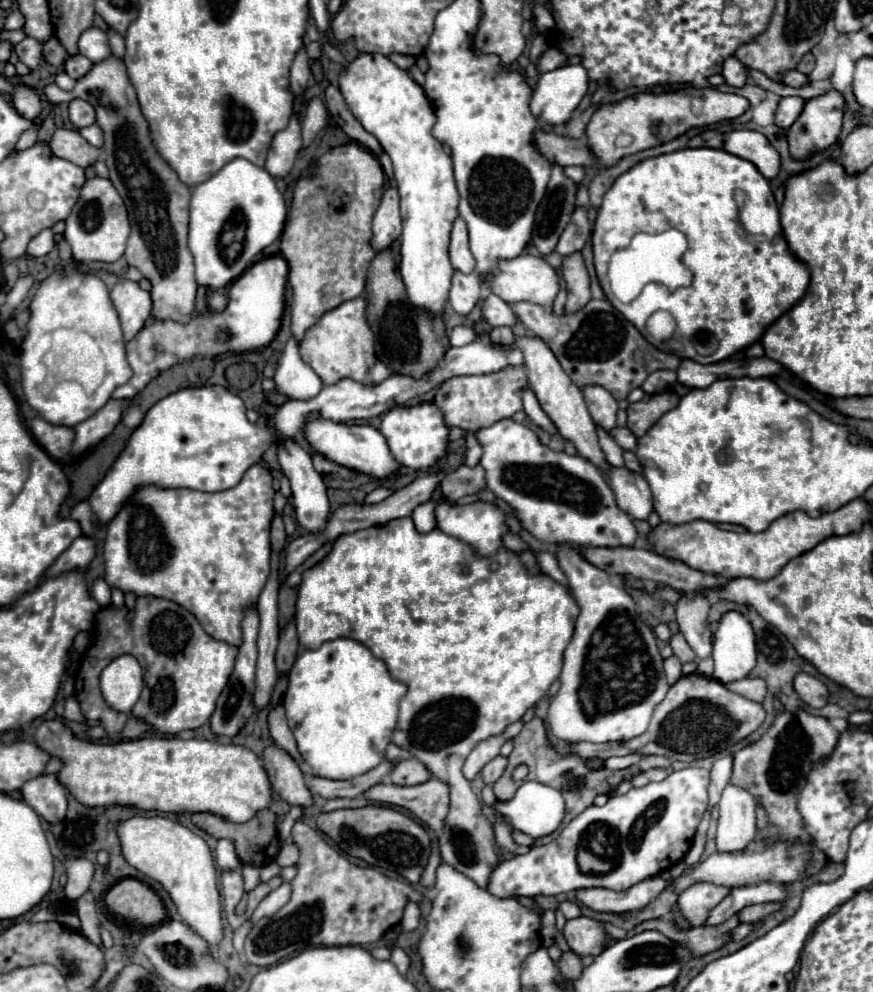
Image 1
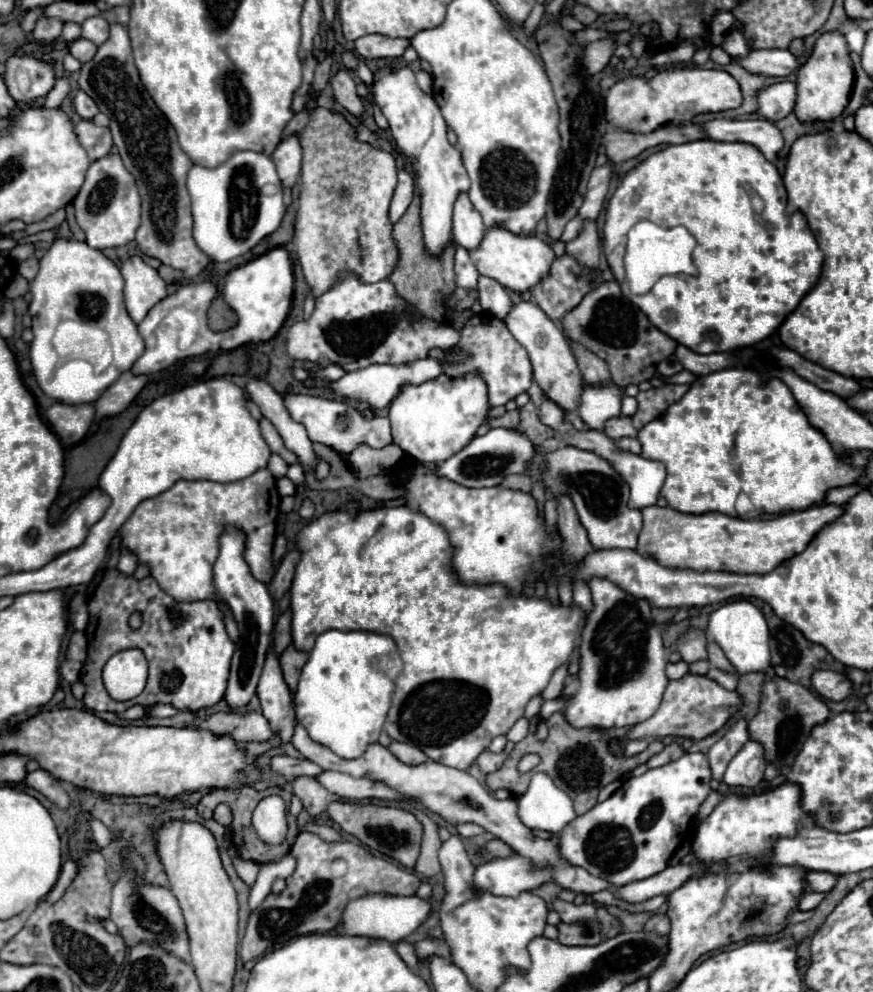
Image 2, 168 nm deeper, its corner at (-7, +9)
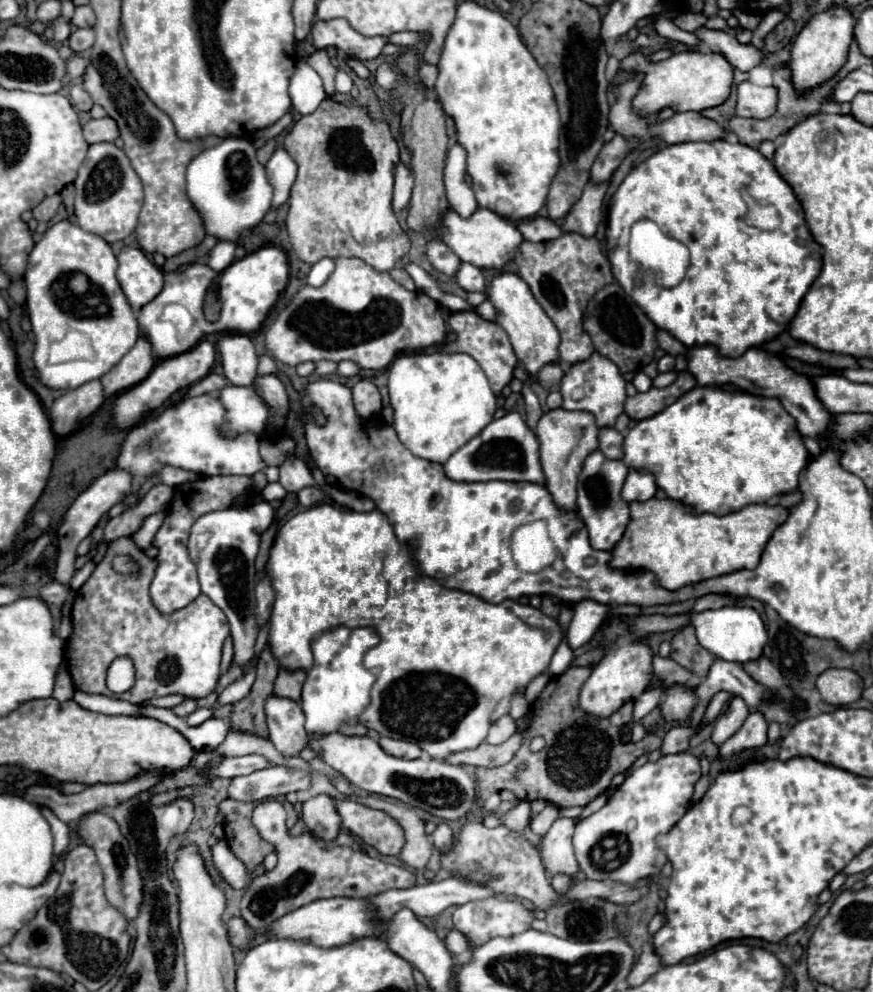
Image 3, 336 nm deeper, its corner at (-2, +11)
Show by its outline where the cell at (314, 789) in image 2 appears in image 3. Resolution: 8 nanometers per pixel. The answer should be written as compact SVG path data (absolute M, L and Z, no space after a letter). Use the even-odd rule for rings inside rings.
M319 794L309 798L307 802L303 802L303 820L307 824L307 828L323 838L325 842L335 840L335 836L341 830L341 816L335 810L335 804L331 800L331 796Z

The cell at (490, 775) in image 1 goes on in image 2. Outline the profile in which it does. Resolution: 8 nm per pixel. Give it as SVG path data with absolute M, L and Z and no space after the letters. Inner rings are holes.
M508 742L508 748L506 748L504 752L500 752L500 754L494 754L494 752L490 752L490 750L484 750L484 752L476 758L476 764L480 766L480 770L482 770L484 774L490 774L490 772L502 768L502 762L506 760L506 756L510 754L512 748L514 748L514 744Z

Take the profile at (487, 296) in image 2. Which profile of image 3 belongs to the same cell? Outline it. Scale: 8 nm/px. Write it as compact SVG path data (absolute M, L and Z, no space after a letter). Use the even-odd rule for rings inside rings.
M461 264L455 282L465 290L465 292L487 292L487 282L483 272L477 266L471 264Z

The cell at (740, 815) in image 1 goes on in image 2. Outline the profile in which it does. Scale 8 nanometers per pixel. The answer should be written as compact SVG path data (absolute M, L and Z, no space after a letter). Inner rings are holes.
M748 740L740 752L730 760L724 782L728 786L740 786L740 788L756 788L762 782L766 768L764 758L764 746L756 740Z

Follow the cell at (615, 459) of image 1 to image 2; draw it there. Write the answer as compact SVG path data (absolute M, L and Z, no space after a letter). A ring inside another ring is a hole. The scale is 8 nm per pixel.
M584 382L580 392L578 414L584 420L584 424L588 424L588 428L602 430L606 420L620 416L622 396L624 396L622 388L616 386L614 382L602 386L590 386Z

